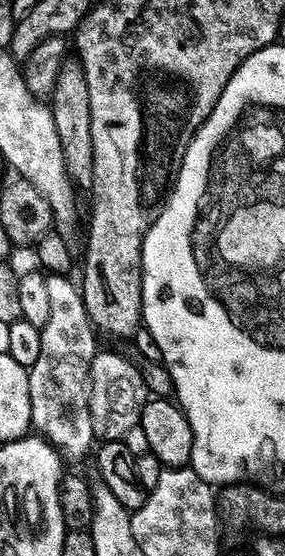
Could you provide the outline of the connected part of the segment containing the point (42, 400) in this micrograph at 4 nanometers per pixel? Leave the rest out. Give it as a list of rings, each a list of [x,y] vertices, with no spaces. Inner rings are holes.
[[[50,275],[46,278],[49,298],[48,321],[40,328],[38,337],[38,358],[31,364],[27,373],[29,375],[29,403],[30,421],[33,430],[54,449],[58,450],[63,462],[70,463],[74,453],[84,453],[90,443],[94,441],[91,431],[90,401],[84,396],[88,387],[90,364],[96,352],[94,336],[96,330],[90,324],[90,317],[82,302],[82,294],[79,286],[70,282],[69,276]]]

